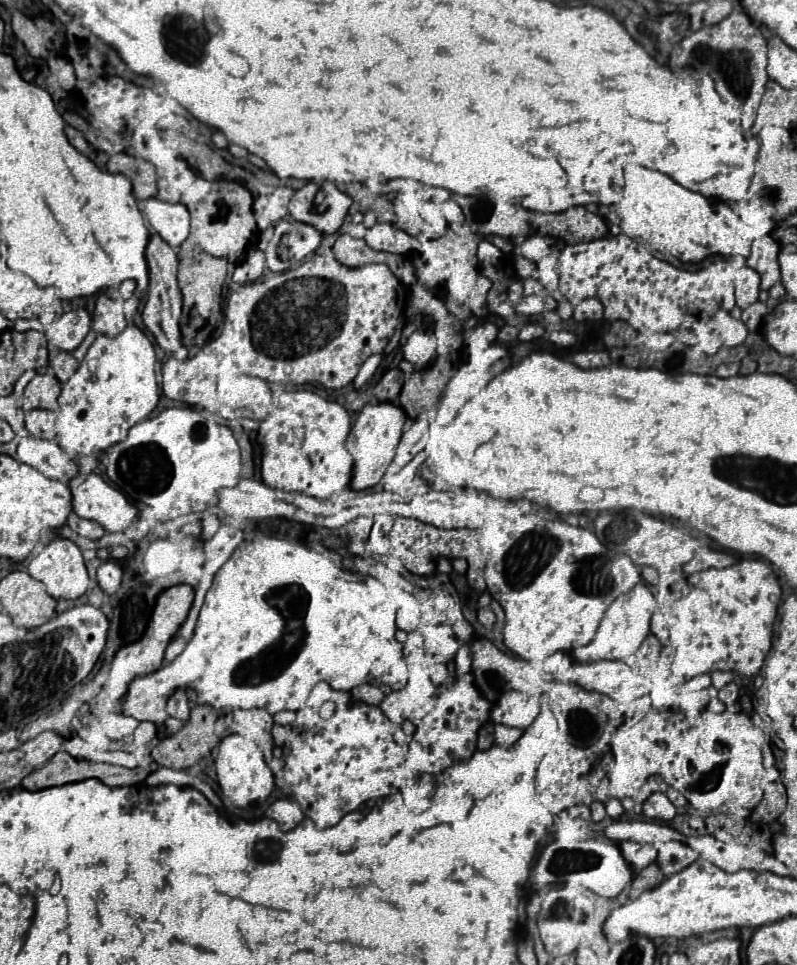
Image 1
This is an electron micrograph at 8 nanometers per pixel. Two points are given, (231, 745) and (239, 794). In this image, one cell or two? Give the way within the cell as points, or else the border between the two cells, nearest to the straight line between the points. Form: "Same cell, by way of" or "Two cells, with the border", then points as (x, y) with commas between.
Same cell, by way of (247, 782)

